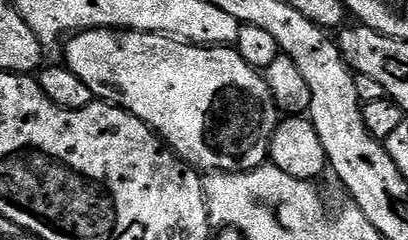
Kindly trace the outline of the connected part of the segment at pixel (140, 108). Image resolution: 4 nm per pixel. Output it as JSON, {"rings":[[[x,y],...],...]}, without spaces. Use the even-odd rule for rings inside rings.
{"rings":[[[87,28],[83,32],[76,33],[73,40],[65,48],[64,63],[92,90],[98,101],[106,104],[116,104],[117,107],[135,114],[144,124],[148,124],[186,164],[205,174],[214,172],[250,172],[269,160],[269,142],[273,132],[279,123],[277,105],[274,104],[271,94],[267,90],[262,73],[253,68],[247,61],[229,46],[198,46],[188,42],[182,42],[169,34],[156,32],[134,32],[132,30],[114,30],[111,28]]]}

